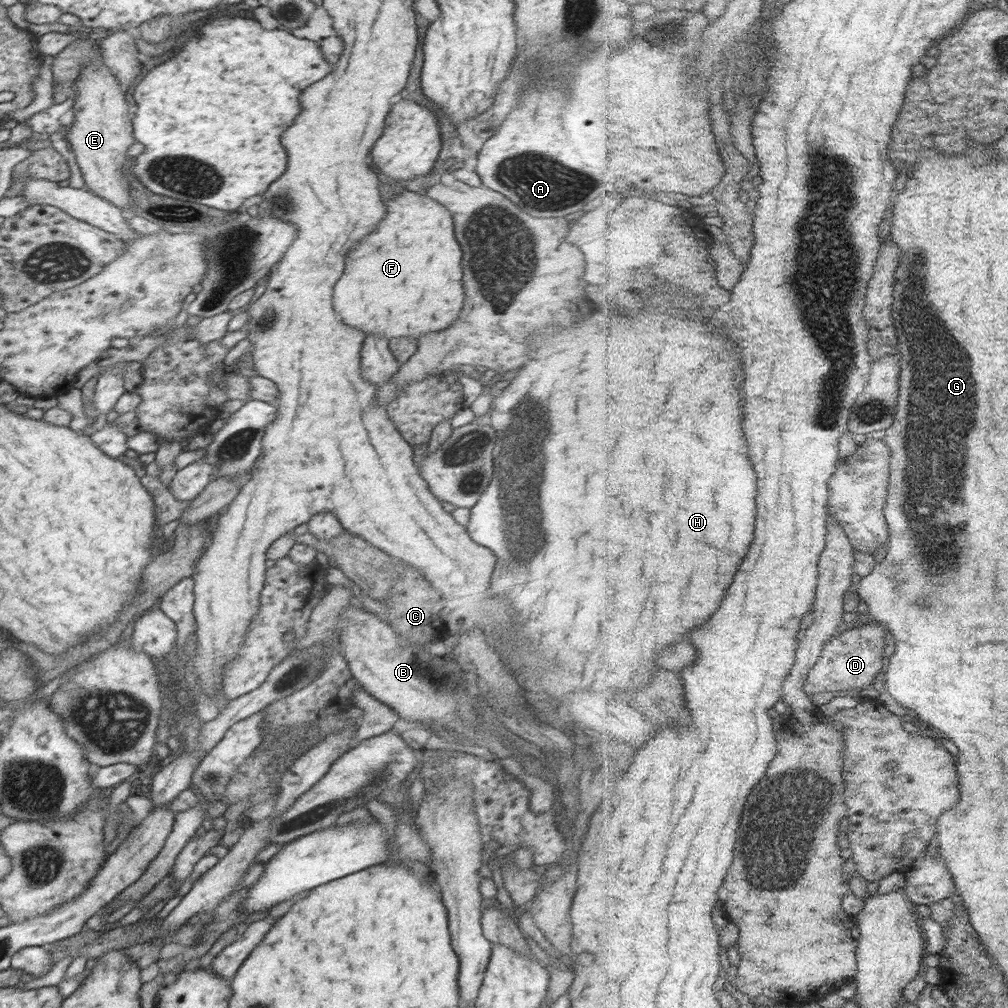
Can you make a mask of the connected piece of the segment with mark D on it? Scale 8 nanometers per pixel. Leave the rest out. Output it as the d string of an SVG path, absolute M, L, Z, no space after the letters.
M872 622L862 627L853 624L844 627L832 640L828 641L820 662L812 669L806 691L820 694L820 692L834 692L847 690L870 689L878 680L878 674L884 671L888 633L884 625Z

